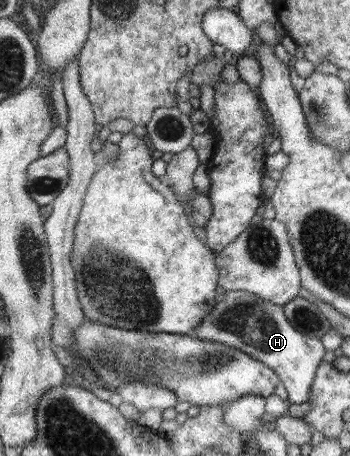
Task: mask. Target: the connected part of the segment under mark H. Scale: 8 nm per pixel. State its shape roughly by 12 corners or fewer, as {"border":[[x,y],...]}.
{"border":[[227,291],[194,332],[278,373],[309,400],[327,350],[282,306]]}

